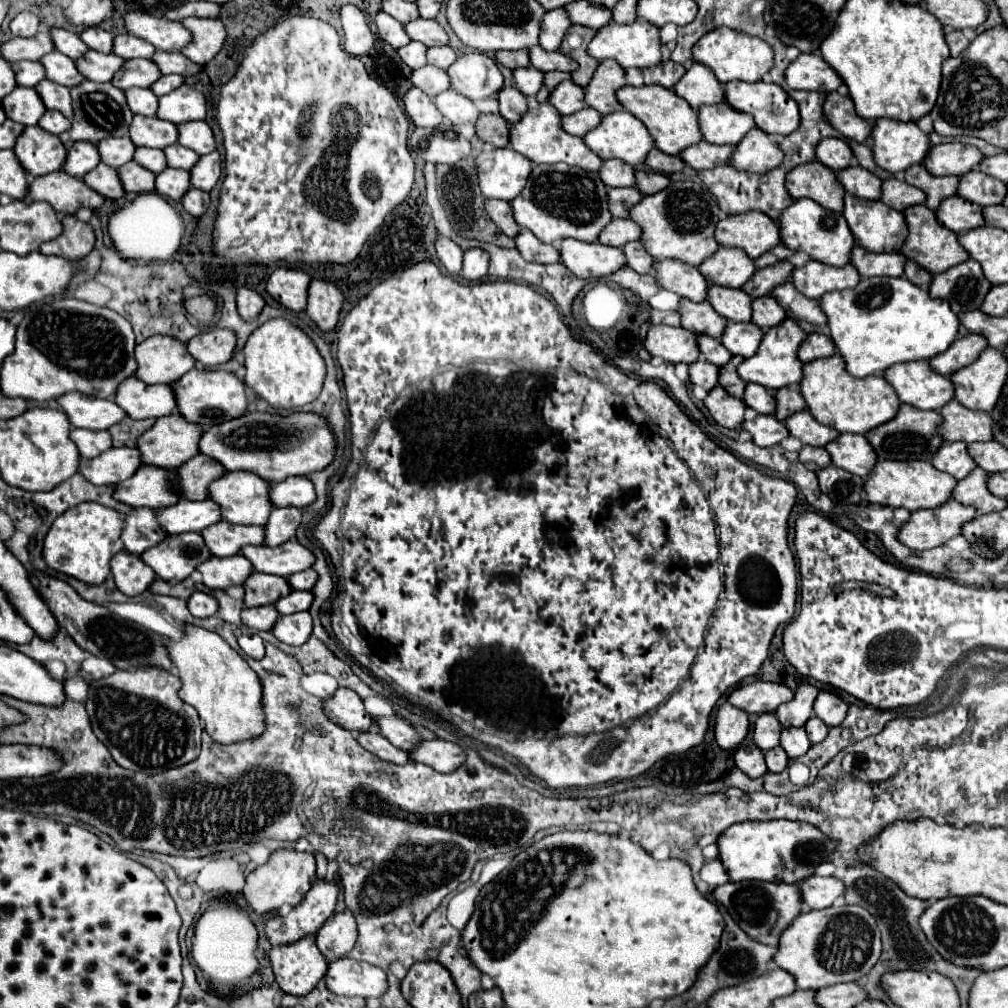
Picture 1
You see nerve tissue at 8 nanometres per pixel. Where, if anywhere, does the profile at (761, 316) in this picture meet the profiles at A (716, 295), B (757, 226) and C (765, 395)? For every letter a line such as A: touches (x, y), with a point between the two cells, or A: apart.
A: touches (751, 310)
B: apart
C: apart

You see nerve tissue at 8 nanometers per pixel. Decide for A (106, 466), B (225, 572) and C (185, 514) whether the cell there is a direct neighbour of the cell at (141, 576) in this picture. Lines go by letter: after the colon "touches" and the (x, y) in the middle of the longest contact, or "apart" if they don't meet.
A: apart
B: apart
C: apart

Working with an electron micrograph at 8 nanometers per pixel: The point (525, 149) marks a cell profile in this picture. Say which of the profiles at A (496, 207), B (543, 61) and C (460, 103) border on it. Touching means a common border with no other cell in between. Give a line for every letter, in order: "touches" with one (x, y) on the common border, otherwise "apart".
A: apart
B: apart
C: apart

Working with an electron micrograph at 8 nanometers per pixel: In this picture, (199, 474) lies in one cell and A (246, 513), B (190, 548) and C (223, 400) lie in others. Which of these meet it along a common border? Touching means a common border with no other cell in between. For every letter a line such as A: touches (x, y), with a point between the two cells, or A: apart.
A: touches (212, 482)
B: apart
C: apart

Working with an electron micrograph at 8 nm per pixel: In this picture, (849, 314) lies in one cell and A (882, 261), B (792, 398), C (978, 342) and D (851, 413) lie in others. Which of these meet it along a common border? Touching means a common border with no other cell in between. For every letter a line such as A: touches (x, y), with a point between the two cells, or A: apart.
A: touches (881, 276)
B: apart
C: touches (945, 350)
D: touches (849, 372)

